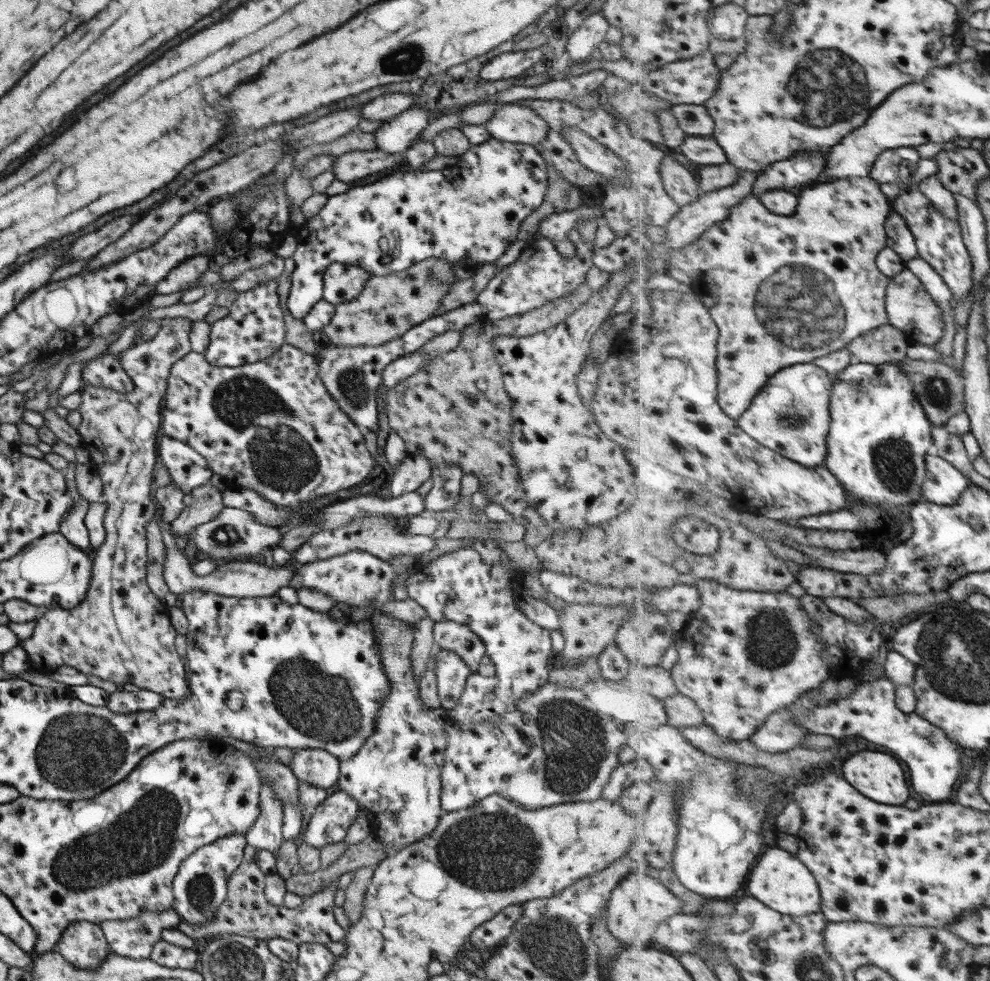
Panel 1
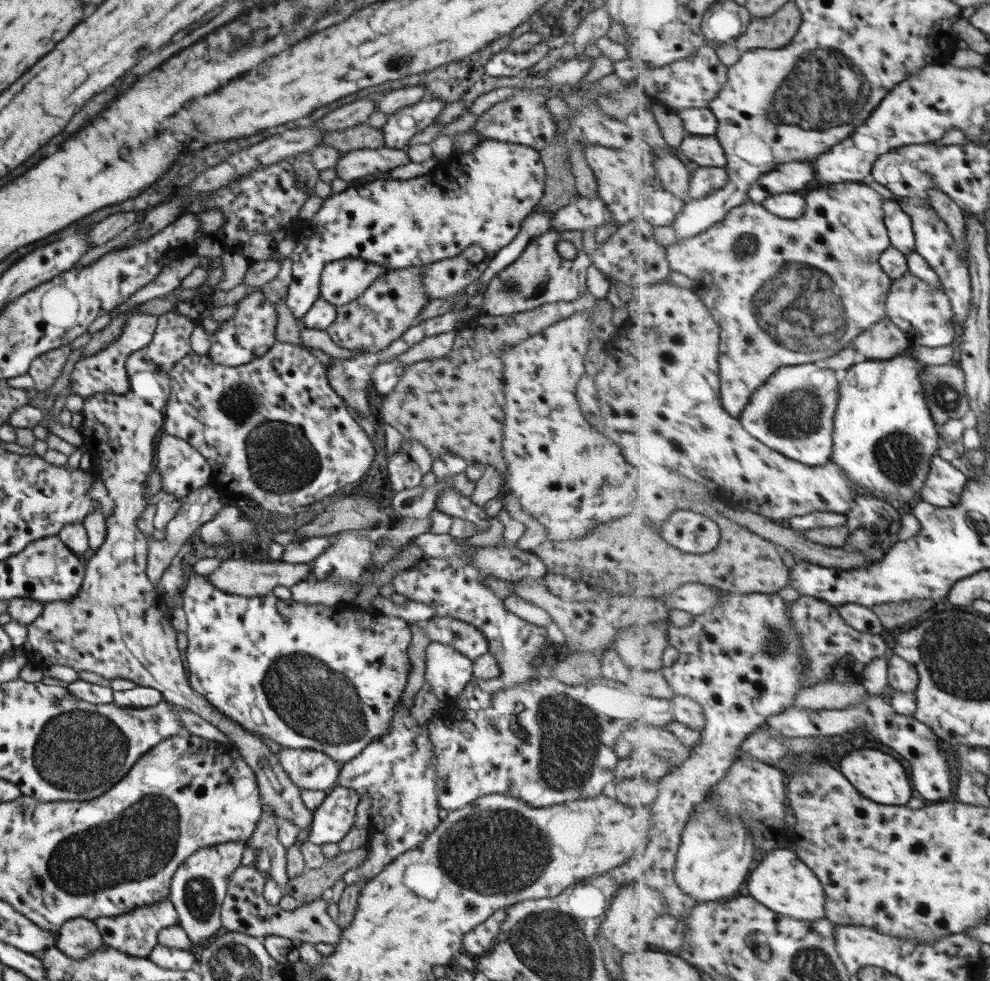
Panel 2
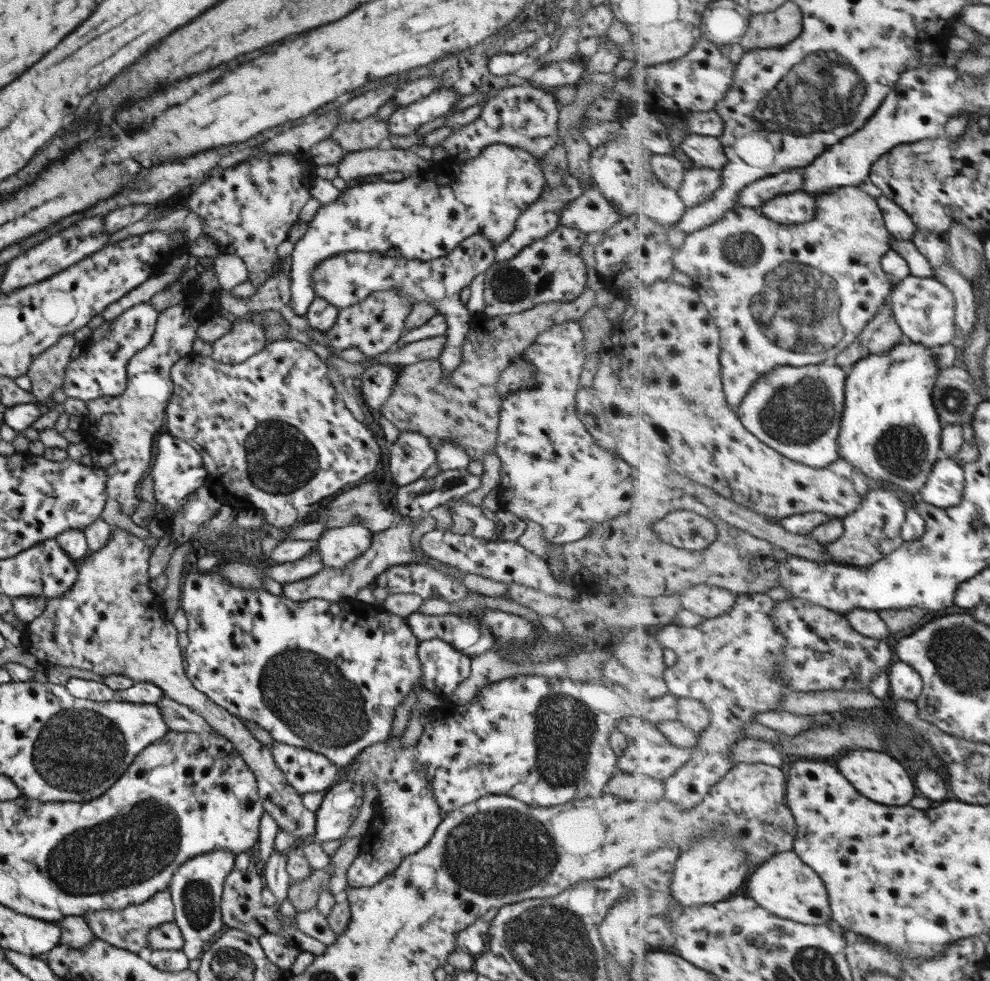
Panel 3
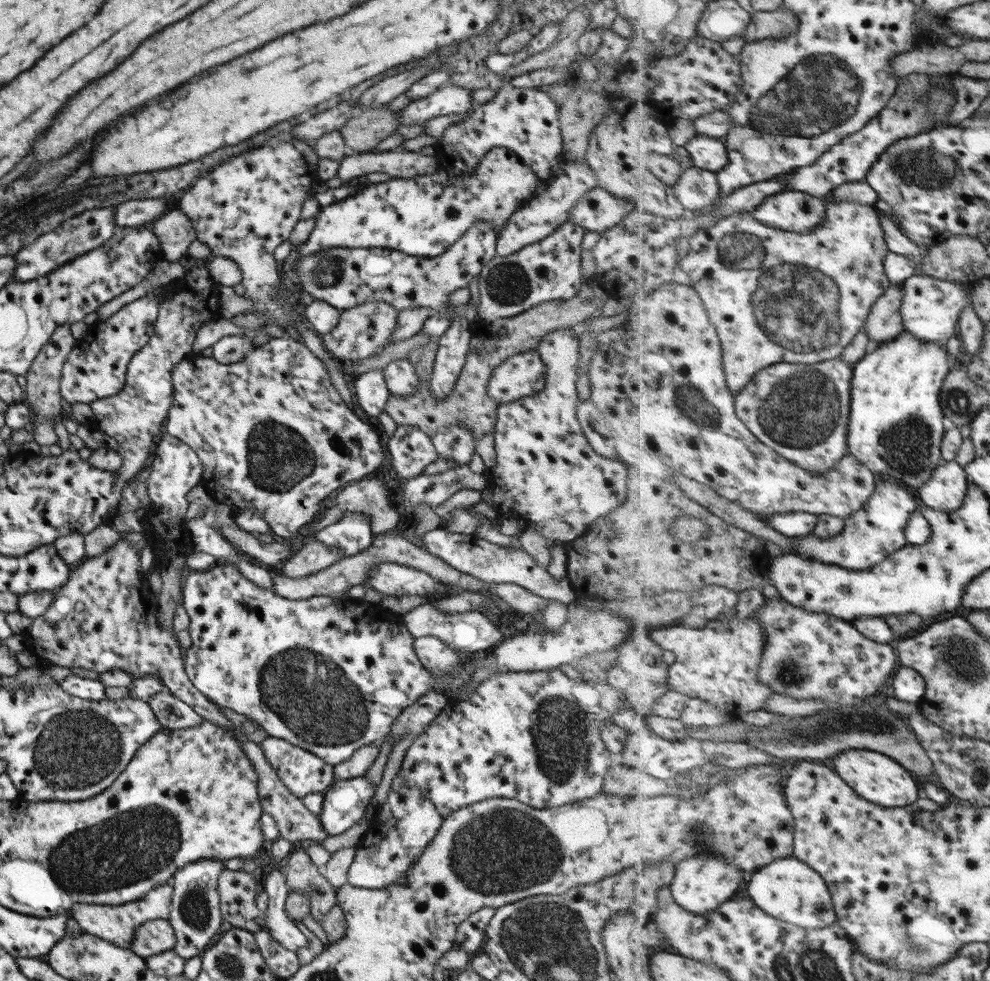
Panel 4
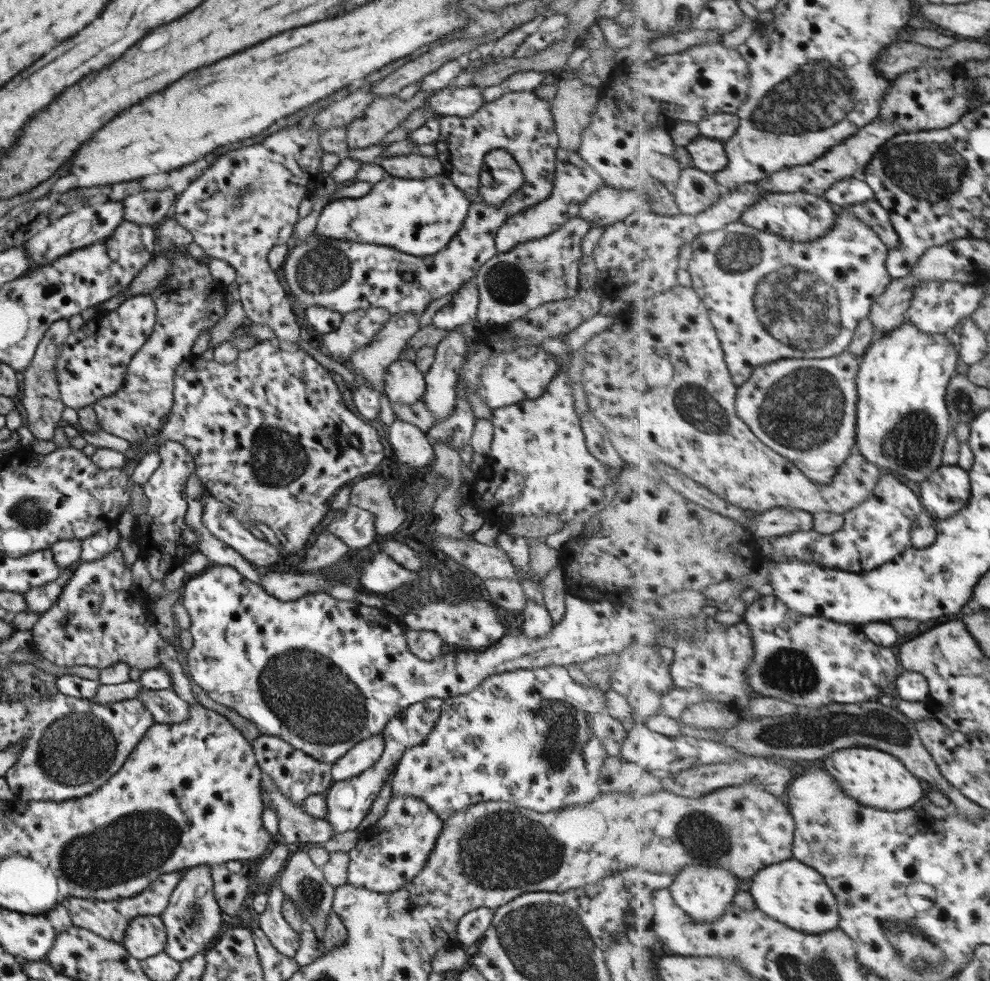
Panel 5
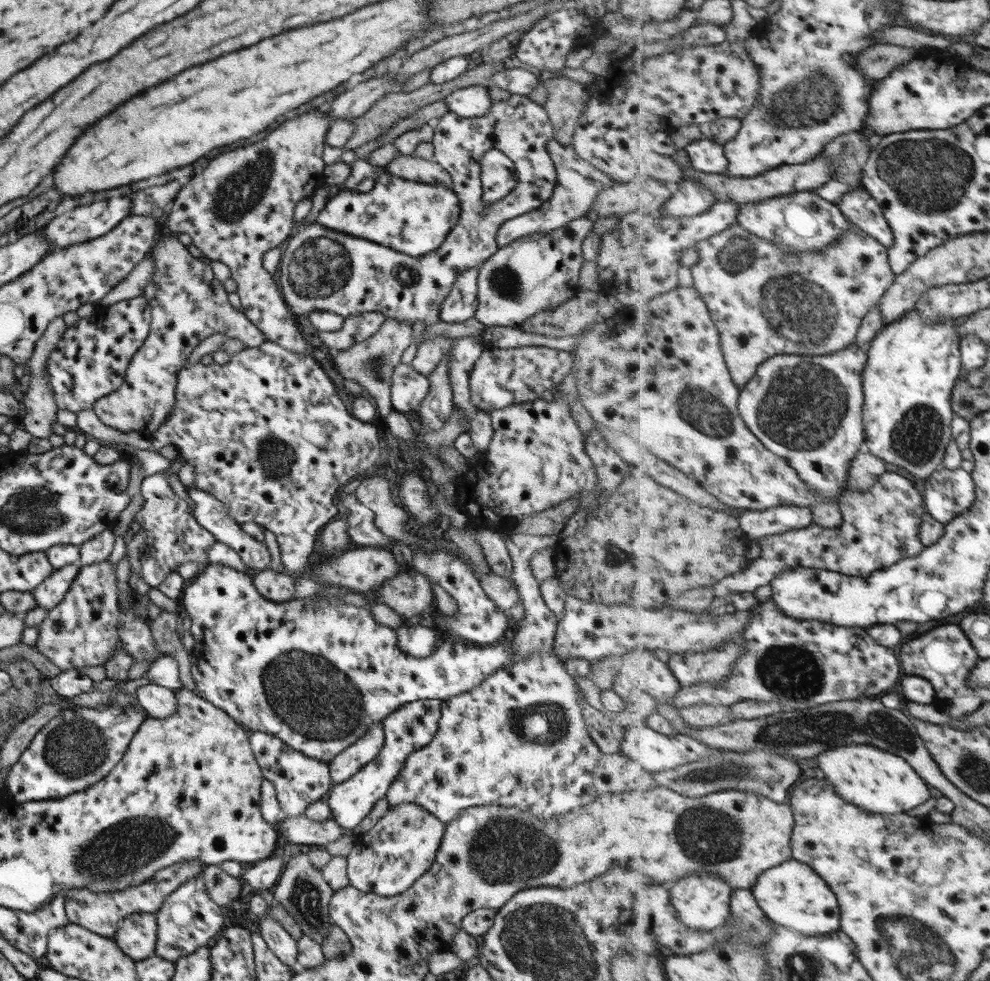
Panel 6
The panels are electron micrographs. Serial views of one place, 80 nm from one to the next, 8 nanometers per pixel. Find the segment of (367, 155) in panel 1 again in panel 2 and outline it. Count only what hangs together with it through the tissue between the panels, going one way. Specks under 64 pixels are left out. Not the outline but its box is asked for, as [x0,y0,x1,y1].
[334,147,410,182]

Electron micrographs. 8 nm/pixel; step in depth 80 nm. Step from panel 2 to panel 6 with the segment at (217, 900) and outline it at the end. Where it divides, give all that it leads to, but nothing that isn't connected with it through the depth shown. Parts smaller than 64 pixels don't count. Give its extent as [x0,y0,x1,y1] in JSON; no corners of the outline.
[152,876,223,962]

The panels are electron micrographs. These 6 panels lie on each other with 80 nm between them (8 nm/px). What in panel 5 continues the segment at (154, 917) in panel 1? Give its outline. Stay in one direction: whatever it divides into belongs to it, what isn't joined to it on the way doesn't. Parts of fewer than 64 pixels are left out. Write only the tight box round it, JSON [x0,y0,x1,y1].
[61,869,185,943]

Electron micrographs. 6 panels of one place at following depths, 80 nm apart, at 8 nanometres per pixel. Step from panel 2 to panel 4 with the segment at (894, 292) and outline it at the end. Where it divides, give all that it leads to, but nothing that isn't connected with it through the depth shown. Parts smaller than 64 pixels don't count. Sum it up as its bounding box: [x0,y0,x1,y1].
[902,276,972,344]

